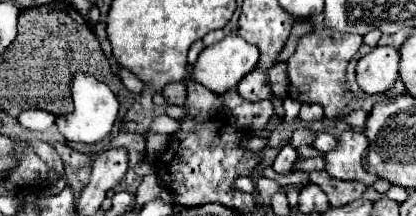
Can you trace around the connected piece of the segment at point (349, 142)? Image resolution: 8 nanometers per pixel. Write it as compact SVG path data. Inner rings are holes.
M343 131L337 147L325 155L325 171L341 181L361 181L365 185L373 185L377 177L369 175L363 167L367 147L369 141L363 133Z

